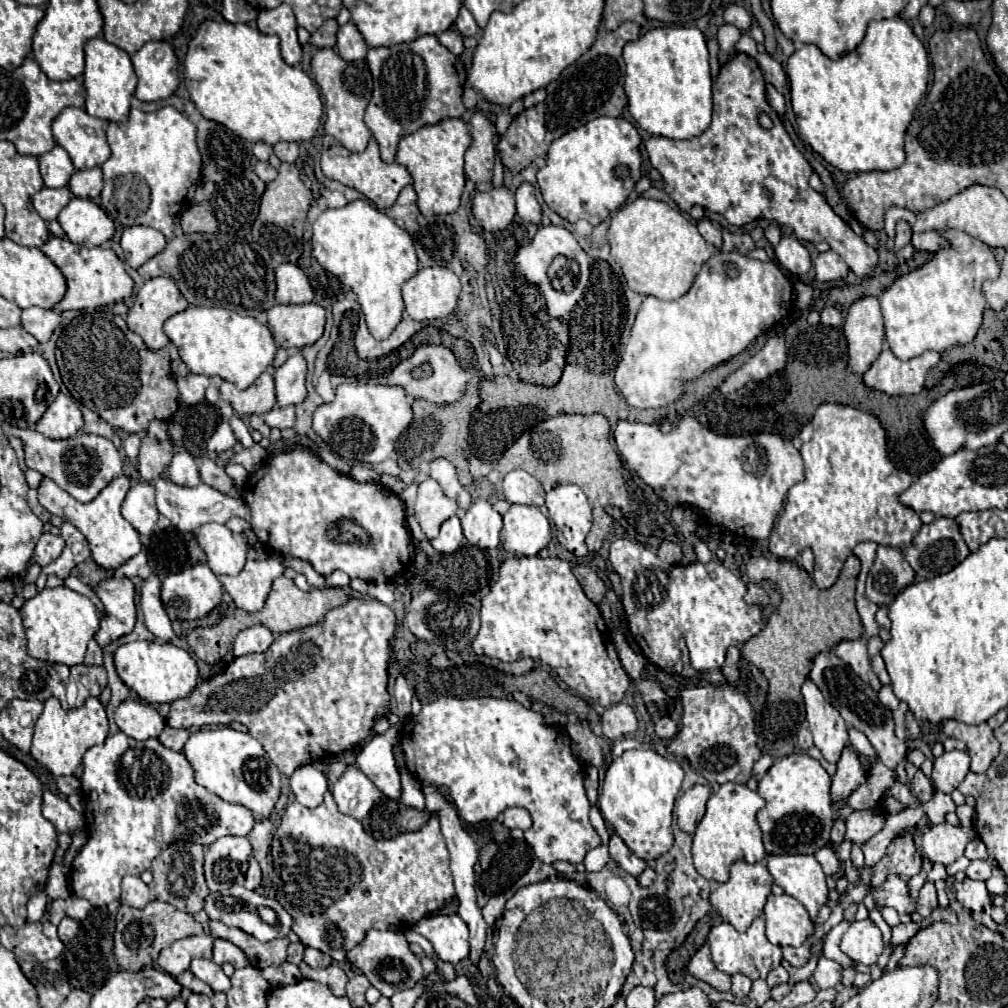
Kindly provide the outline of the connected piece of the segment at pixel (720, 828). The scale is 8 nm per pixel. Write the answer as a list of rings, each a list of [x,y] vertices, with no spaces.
[[[736,782],[722,784],[718,792],[710,796],[706,814],[694,832],[694,844],[692,844],[694,866],[700,876],[704,876],[706,880],[726,882],[730,874],[730,866],[736,860],[754,864],[766,858],[766,852],[762,846],[762,834],[756,822],[756,814],[764,804],[766,802],[758,792]]]

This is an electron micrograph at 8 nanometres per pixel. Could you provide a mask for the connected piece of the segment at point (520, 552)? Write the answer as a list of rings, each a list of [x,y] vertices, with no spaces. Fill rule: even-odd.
[[[512,504],[504,514],[504,550],[516,556],[536,556],[550,542],[548,518],[536,506]]]

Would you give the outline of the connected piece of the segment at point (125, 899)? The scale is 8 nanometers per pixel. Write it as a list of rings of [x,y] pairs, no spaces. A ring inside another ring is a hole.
[[[124,876],[122,878],[122,904],[128,904],[132,908],[144,908],[150,902],[150,890],[140,880],[140,876]]]

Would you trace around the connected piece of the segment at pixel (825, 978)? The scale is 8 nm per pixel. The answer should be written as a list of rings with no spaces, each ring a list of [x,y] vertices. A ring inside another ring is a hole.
[[[820,956],[812,978],[820,988],[834,988],[842,980],[842,966],[834,960],[828,960],[826,956]]]

